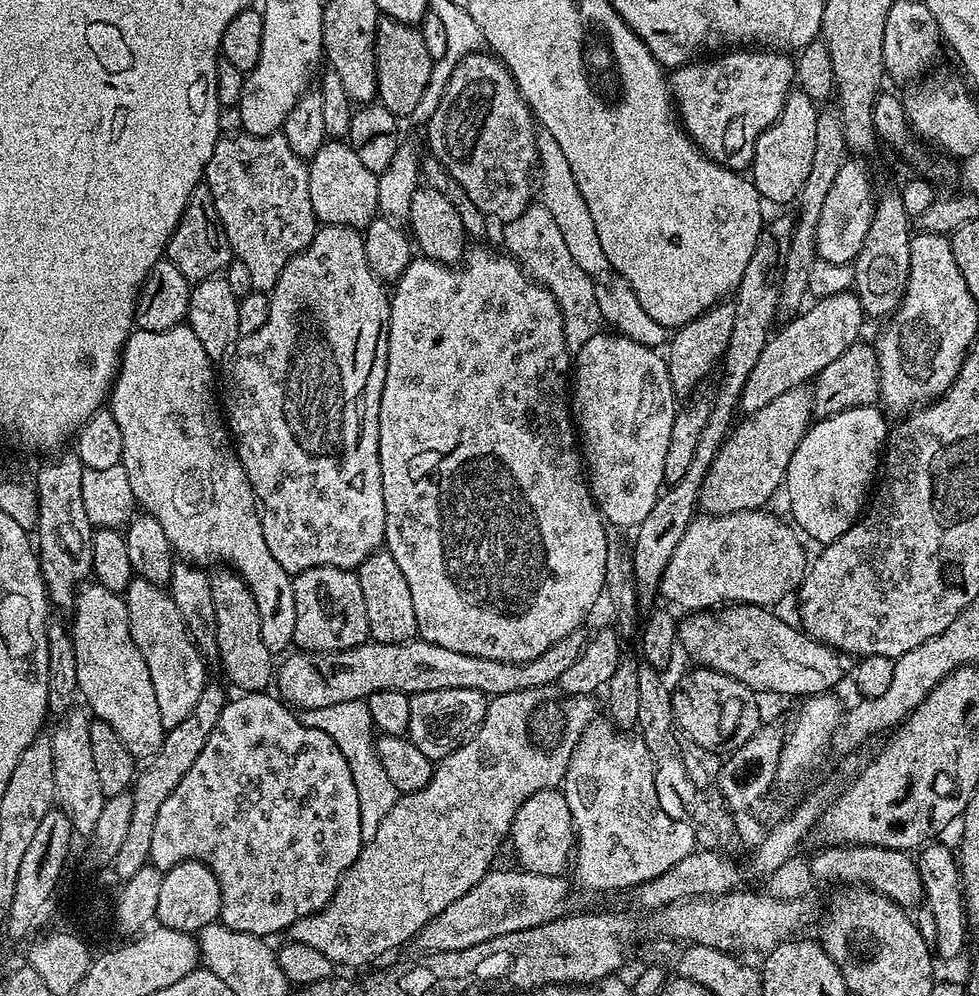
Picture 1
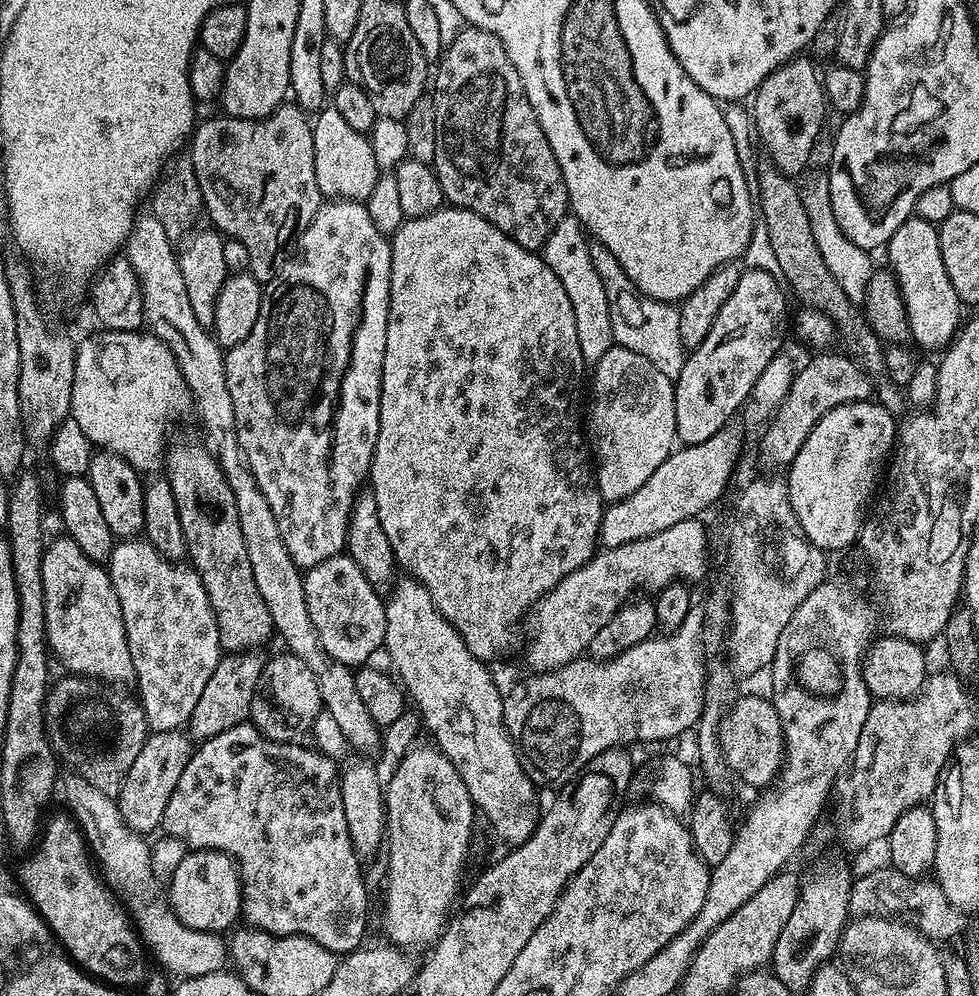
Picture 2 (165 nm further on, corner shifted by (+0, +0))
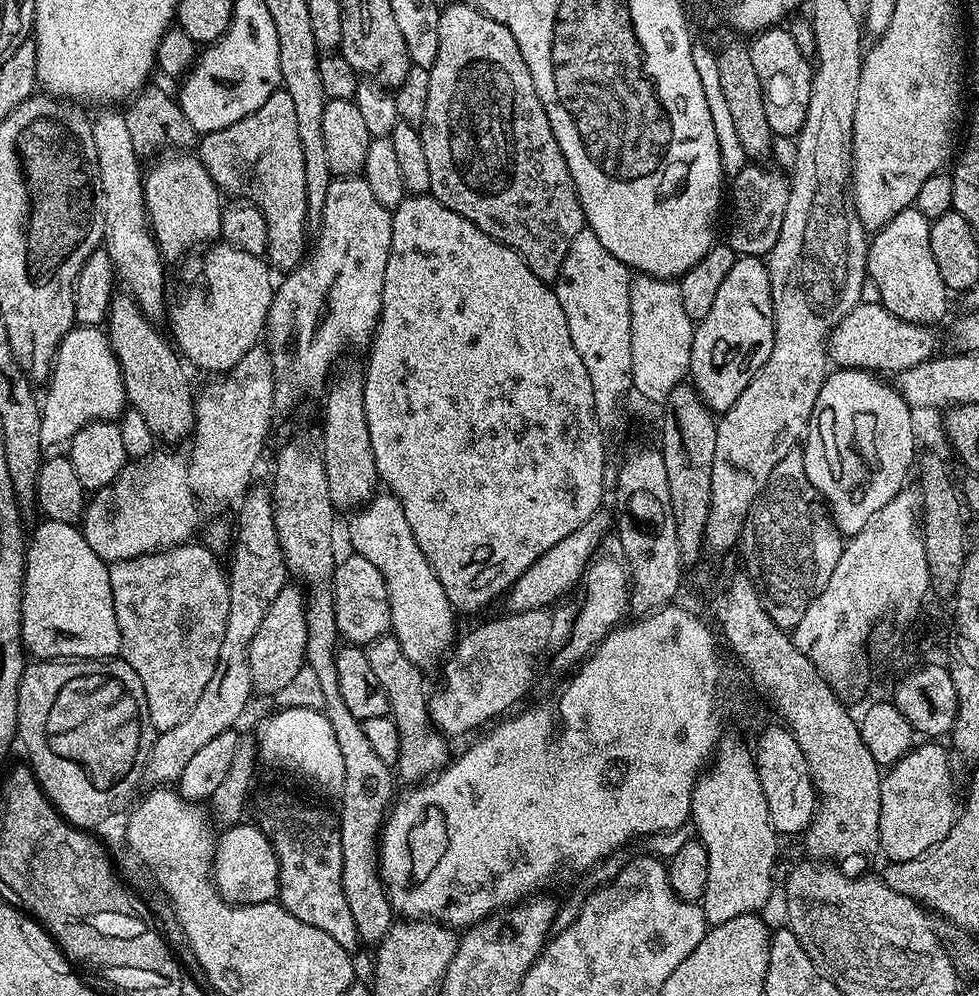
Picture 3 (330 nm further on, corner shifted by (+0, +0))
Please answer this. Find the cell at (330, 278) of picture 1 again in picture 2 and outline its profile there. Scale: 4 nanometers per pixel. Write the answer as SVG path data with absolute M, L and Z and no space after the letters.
M328 200L321 203L314 214L310 226L300 235L294 245L294 251L280 265L272 279L263 285L262 306L254 330L246 334L238 346L227 349L224 353L226 366L226 386L230 386L230 402L234 402L234 422L236 437L242 454L250 466L250 474L258 482L258 488L266 497L274 519L278 521L278 531L282 533L282 542L290 550L297 568L307 570L334 558L345 551L348 543L348 523L356 497L361 491L360 483L369 479L372 470L372 455L378 442L380 425L380 383L382 382L382 358L386 350L386 326L388 325L388 299L390 298L390 270L392 269L392 246L389 237L374 226L370 218L367 203L359 200Z

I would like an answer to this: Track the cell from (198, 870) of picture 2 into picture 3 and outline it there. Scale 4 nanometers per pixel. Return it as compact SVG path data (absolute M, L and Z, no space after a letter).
M248 823L235 824L219 835L212 854L214 891L228 904L271 904L280 891L278 858L264 829Z

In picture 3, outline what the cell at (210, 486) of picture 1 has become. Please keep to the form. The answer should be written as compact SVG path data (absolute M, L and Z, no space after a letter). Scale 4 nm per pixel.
M73 326L62 338L52 362L52 374L46 381L48 393L43 393L40 405L40 421L42 422L42 445L67 445L82 426L92 420L115 421L126 407L128 395L122 382L122 370L118 366L118 358L110 346L107 335L99 327L85 328Z

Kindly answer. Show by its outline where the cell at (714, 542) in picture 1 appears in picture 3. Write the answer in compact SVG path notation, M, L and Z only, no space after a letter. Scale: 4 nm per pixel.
M543 608L508 612L497 620L488 620L485 624L470 629L465 636L463 633L452 645L442 664L444 681L436 693L434 691L431 693L428 702L428 713L432 716L432 723L444 733L445 737L464 736L475 728L483 729L489 722L503 717L509 710L517 707L515 704L531 690L532 683L536 680L536 659L544 651L545 653L549 651L548 643L552 640L552 616L549 612Z

